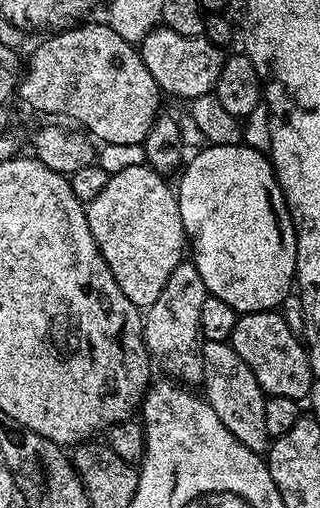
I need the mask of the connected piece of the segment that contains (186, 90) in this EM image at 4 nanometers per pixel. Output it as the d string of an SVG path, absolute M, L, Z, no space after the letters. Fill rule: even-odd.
M158 25L147 33L140 42L140 50L144 65L148 65L148 73L152 73L159 88L167 96L175 95L183 101L211 94L218 83L220 69L224 62L223 48L210 39L201 35L184 37L164 25Z

